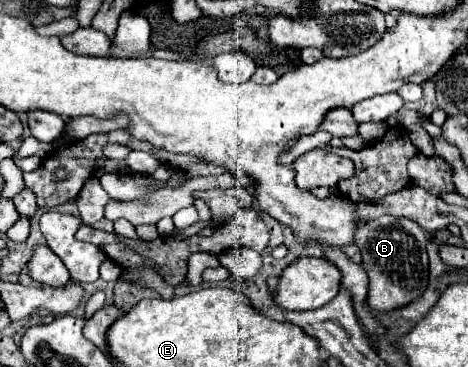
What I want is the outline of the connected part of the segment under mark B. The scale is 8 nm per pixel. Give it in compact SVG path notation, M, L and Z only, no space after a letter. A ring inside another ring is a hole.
M382 216L358 228L354 244L362 250L362 266L368 272L368 306L376 312L394 312L416 298L428 288L428 234L410 218Z

